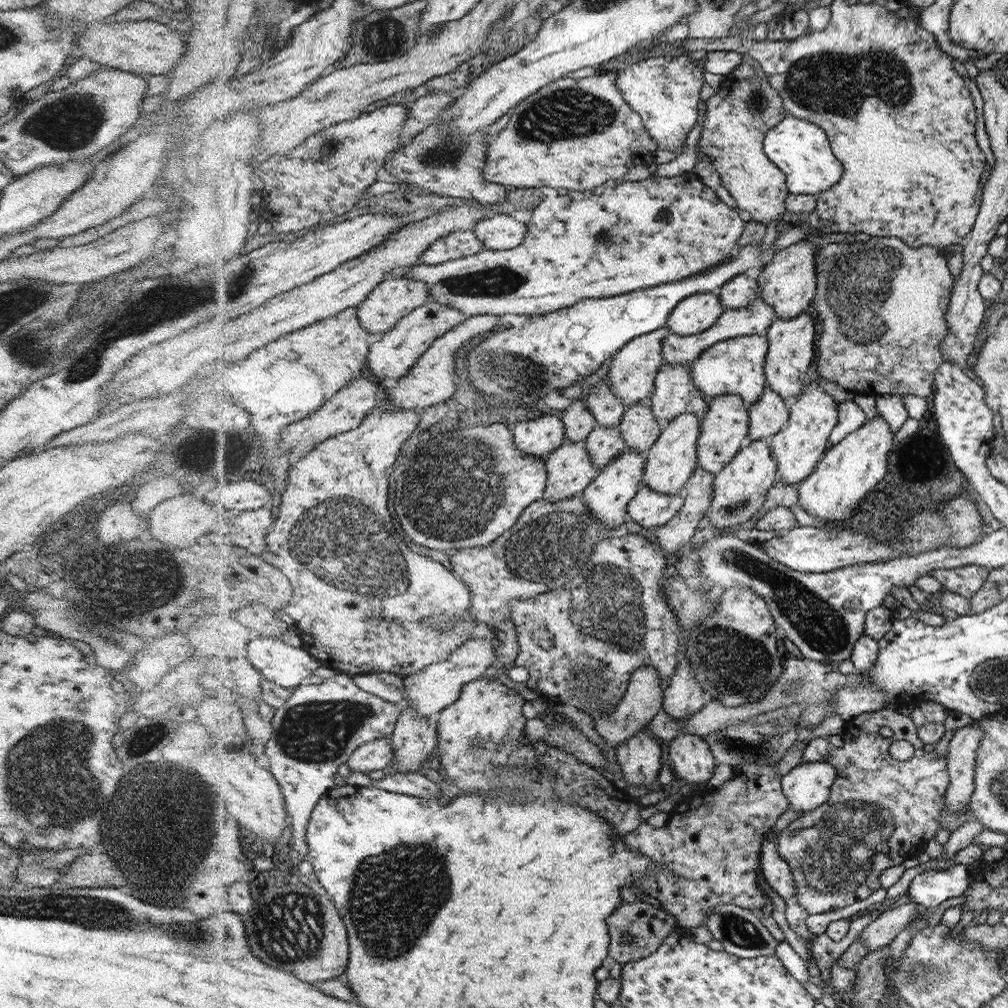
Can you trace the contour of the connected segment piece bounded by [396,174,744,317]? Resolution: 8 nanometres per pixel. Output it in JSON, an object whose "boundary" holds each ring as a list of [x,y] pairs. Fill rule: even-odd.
{"boundary":[[[654,174],[639,182],[619,181],[616,188],[601,186],[584,200],[559,196],[557,189],[551,187],[541,187],[540,191],[543,199],[533,206],[534,215],[527,223],[527,237],[520,247],[504,251],[484,249],[476,255],[438,265],[419,262],[396,274],[426,281],[431,286],[431,300],[460,309],[466,317],[487,314],[534,317],[570,308],[584,299],[614,297],[691,278],[729,259],[744,230],[739,209],[734,210],[720,200],[694,196],[690,180],[682,175],[664,178]]]}

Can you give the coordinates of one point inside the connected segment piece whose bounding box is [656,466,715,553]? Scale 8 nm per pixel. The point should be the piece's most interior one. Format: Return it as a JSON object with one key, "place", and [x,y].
{"place":[671,536]}

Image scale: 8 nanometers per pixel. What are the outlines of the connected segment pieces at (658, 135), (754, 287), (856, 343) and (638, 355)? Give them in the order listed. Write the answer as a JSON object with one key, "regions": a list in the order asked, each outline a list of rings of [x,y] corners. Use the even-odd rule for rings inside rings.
{"regions":[[[[672,54],[662,55],[661,57],[650,57],[643,60],[639,60],[637,63],[632,64],[627,67],[622,67],[617,71],[616,83],[620,91],[622,91],[623,96],[626,98],[626,101],[643,119],[643,125],[647,128],[647,131],[654,137],[656,143],[660,145],[660,148],[664,150],[676,150],[680,148],[686,141],[686,137],[688,136],[688,132],[694,128],[694,124],[696,124],[696,120],[698,120],[698,102],[700,102],[700,88],[702,88],[702,84],[704,84],[704,76],[702,76],[702,70],[698,68],[698,66],[694,66],[690,59],[692,55],[678,55],[672,56]]],[[[738,275],[723,284],[718,296],[726,310],[744,308],[759,299],[759,284],[757,280]]],[[[871,237],[868,241],[855,241],[853,243],[829,243],[818,247],[816,255],[816,278],[818,287],[816,289],[815,299],[812,302],[812,308],[818,312],[816,320],[822,320],[822,334],[818,340],[818,367],[817,372],[825,379],[836,381],[840,386],[848,390],[855,391],[866,396],[875,396],[883,394],[897,394],[906,398],[907,395],[929,396],[934,391],[935,372],[944,363],[943,350],[941,344],[947,337],[949,328],[947,323],[947,310],[950,295],[952,295],[954,280],[948,270],[948,262],[942,256],[940,250],[930,245],[924,245],[918,248],[912,248],[905,241],[896,237]]],[[[661,327],[659,331],[631,340],[626,347],[621,348],[616,353],[616,356],[613,356],[606,380],[611,386],[611,393],[621,398],[627,407],[648,400],[647,396],[650,391],[655,390],[656,375],[659,374],[660,368],[665,363],[663,360],[663,340],[669,334],[670,332],[666,327]]]]}

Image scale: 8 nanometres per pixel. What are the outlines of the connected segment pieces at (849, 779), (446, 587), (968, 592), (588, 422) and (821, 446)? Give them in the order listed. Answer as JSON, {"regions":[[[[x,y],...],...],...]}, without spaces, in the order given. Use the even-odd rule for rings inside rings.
{"regions":[[[[882,709],[868,716],[860,715],[855,721],[856,728],[854,732],[844,735],[842,748],[834,747],[826,758],[838,773],[830,799],[792,821],[779,833],[776,841],[778,854],[791,868],[797,901],[809,914],[836,911],[866,900],[872,892],[882,888],[879,881],[882,870],[900,866],[906,859],[917,855],[925,842],[935,838],[941,824],[949,830],[956,830],[971,816],[966,811],[949,813],[944,810],[944,796],[950,787],[947,755],[938,756],[934,751],[924,750],[925,742],[919,737],[918,728],[910,715],[904,716],[894,709]],[[898,740],[908,740],[913,745],[915,751],[911,759],[898,761],[888,753],[890,744]]],[[[383,397],[371,415],[358,428],[323,441],[318,445],[316,450],[306,455],[300,462],[297,462],[294,468],[292,468],[290,486],[288,486],[286,494],[282,494],[284,498],[282,499],[282,505],[277,510],[276,522],[270,534],[268,534],[268,538],[266,538],[268,546],[266,546],[264,554],[259,556],[261,560],[266,560],[266,562],[270,562],[270,564],[280,568],[290,578],[290,582],[294,586],[294,598],[292,598],[292,602],[281,610],[296,620],[296,628],[300,632],[304,643],[302,647],[316,657],[316,659],[319,659],[324,667],[352,676],[392,672],[401,675],[405,679],[414,677],[416,674],[422,673],[428,666],[448,661],[456,650],[460,649],[469,639],[473,638],[472,632],[476,628],[475,620],[469,615],[471,591],[464,584],[461,576],[457,576],[453,571],[454,567],[451,557],[442,550],[430,549],[411,541],[409,536],[405,534],[401,526],[401,520],[395,511],[396,479],[392,477],[391,469],[401,462],[398,454],[402,452],[404,442],[418,430],[418,424],[422,420],[420,412],[423,412],[423,410],[404,410],[398,407],[391,407],[387,403],[386,398]],[[449,614],[463,614],[463,619],[459,620],[457,628],[454,631],[440,631],[436,627],[433,627],[432,623],[425,622],[425,620],[432,620],[433,617],[442,616],[442,619],[446,619]]],[[[968,565],[955,569],[936,569],[927,575],[936,578],[944,591],[971,598],[982,588],[990,568],[982,565]]],[[[574,399],[565,410],[562,417],[564,428],[566,429],[566,442],[578,442],[585,438],[594,430],[596,425],[594,415],[588,410],[585,399]]],[[[815,381],[809,383],[803,395],[792,402],[791,420],[788,426],[768,440],[779,467],[781,482],[789,485],[800,484],[812,474],[820,460],[823,459],[822,454],[826,450],[828,436],[831,436],[831,432],[839,422],[839,406],[836,406],[836,403],[832,400],[832,395]]]]}

